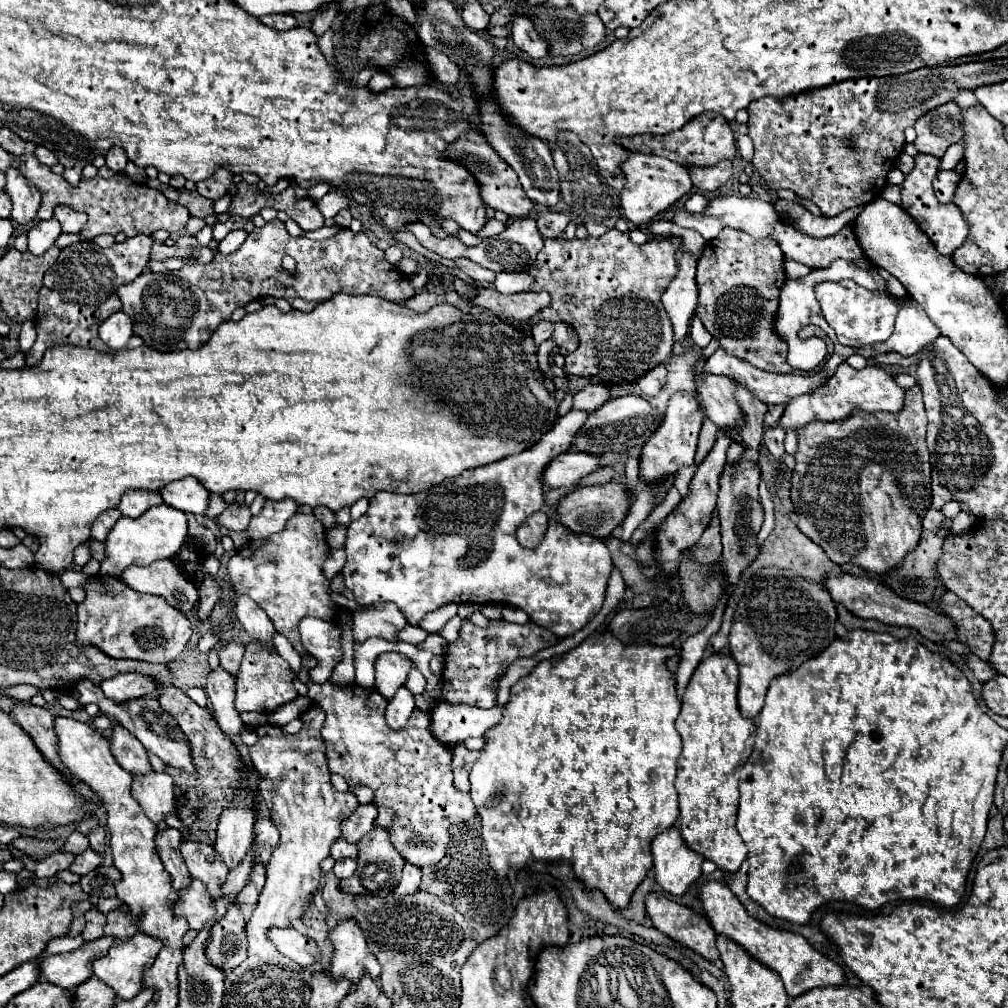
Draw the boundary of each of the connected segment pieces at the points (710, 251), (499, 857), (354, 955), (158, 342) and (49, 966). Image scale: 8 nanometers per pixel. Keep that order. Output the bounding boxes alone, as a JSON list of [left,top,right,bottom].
[[695,227,793,373],[471,633,681,909],[329,921,381,985],[119,219,415,351],[39,937,113,991]]

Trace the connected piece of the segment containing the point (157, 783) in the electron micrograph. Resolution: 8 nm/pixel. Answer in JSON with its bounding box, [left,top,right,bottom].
[131,773,177,825]

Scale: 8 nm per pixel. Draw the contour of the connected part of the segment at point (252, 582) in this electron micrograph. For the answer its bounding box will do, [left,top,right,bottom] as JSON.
[227,515,335,659]

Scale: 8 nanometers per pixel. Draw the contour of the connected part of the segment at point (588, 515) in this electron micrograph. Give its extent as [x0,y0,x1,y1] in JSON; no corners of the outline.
[557,483,629,539]

